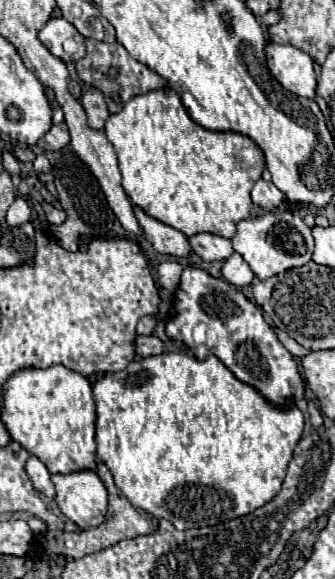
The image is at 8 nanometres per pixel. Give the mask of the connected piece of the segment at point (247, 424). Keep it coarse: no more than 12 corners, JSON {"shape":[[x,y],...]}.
{"shape":[[224,363],[94,383],[96,455],[176,529],[268,503],[302,437]]}

